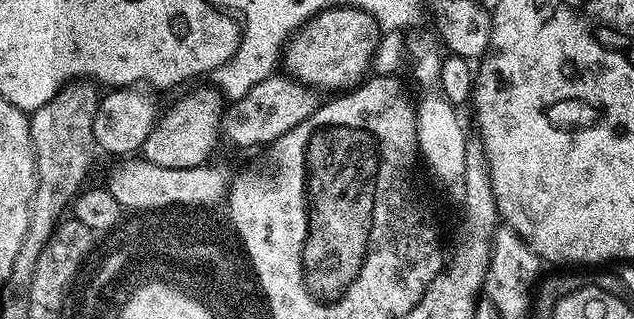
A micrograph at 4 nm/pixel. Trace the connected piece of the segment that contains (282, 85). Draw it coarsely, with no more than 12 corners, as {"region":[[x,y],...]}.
{"region":[[287,75],[225,108],[223,140],[267,147],[310,119],[321,94]]}

